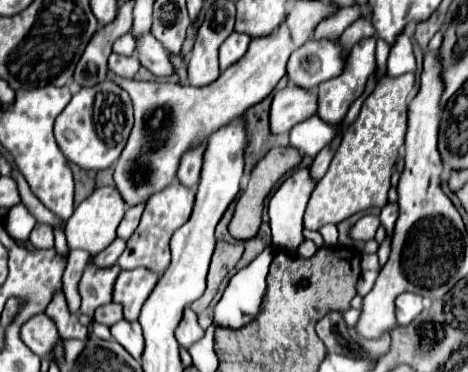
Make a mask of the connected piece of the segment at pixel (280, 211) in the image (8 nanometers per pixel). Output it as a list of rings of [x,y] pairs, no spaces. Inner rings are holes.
[[[309,167],[297,169],[273,193],[269,201],[269,225],[273,247],[297,249],[303,237],[303,213],[317,181],[309,177]]]

